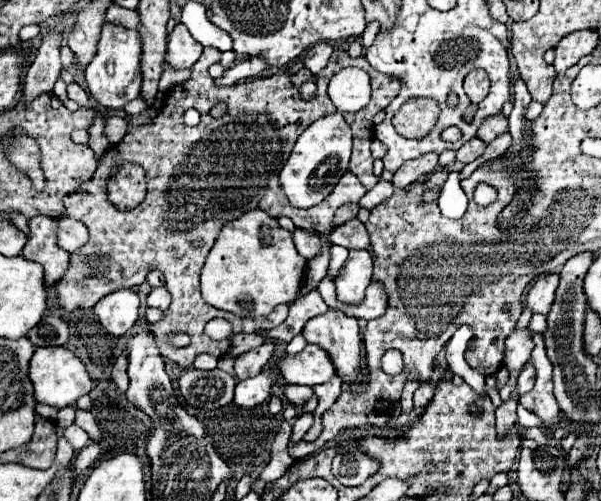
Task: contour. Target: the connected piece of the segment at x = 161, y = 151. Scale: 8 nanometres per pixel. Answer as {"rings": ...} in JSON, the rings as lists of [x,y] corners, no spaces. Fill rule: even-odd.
{"rings":[[[204,48],[200,60],[192,66],[192,76],[168,92],[164,108],[158,112],[154,122],[132,128],[120,144],[104,152],[104,156],[98,160],[98,170],[92,182],[80,184],[80,188],[68,194],[64,200],[66,216],[86,224],[90,240],[86,246],[70,254],[70,268],[66,270],[66,276],[62,276],[62,280],[54,286],[58,306],[66,312],[74,312],[76,308],[92,308],[106,294],[138,286],[144,282],[144,276],[150,270],[160,270],[166,278],[166,288],[172,294],[172,304],[170,310],[164,312],[164,318],[156,326],[150,324],[148,328],[154,332],[162,356],[184,368],[192,366],[194,358],[202,352],[218,358],[226,354],[224,344],[230,344],[230,338],[214,342],[204,336],[204,326],[212,318],[230,320],[234,332],[254,332],[256,328],[274,328],[288,316],[288,306],[280,304],[270,316],[258,316],[252,320],[254,324],[250,324],[250,318],[240,318],[236,314],[216,310],[204,302],[200,294],[200,270],[226,222],[260,208],[272,218],[288,216],[298,228],[326,234],[332,228],[332,216],[338,206],[344,202],[358,202],[362,194],[374,188],[378,182],[378,178],[372,174],[372,154],[352,152],[350,170],[358,178],[352,172],[346,172],[346,176],[342,176],[334,188],[334,194],[330,194],[314,208],[294,208],[278,184],[280,170],[284,168],[300,132],[304,132],[314,120],[336,112],[326,92],[334,72],[340,72],[346,66],[368,70],[370,64],[366,58],[350,58],[348,52],[334,50],[328,66],[316,74],[316,98],[312,102],[302,102],[300,84],[314,76],[310,70],[302,68],[294,76],[280,72],[268,78],[220,88],[210,78],[208,68],[218,63],[221,56],[222,52],[215,48]],[[220,102],[224,102],[228,110],[222,118],[212,118],[210,110]],[[188,108],[198,110],[202,116],[200,124],[194,128],[184,126],[182,120],[182,114]],[[122,162],[140,164],[146,170],[148,180],[146,200],[134,210],[126,212],[116,210],[104,190],[112,172],[112,164]],[[360,182],[366,186],[366,190]],[[206,308],[208,312],[204,312]],[[172,330],[188,332],[192,336],[190,346],[174,350],[168,344],[168,332]]]}

